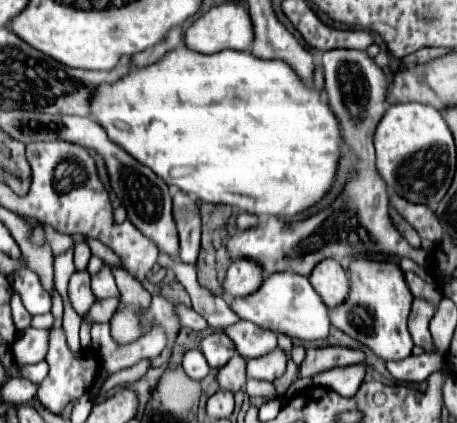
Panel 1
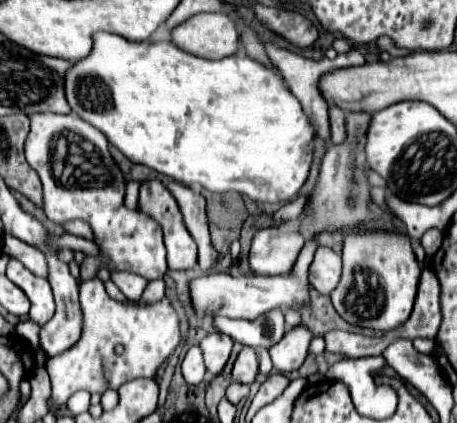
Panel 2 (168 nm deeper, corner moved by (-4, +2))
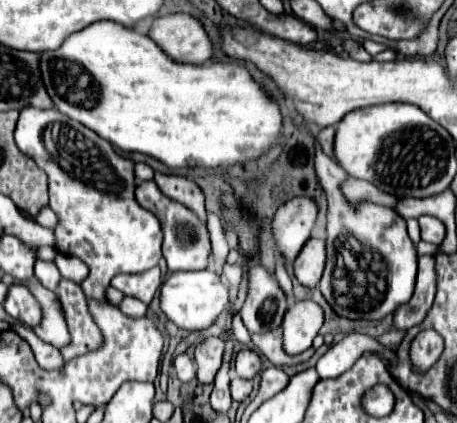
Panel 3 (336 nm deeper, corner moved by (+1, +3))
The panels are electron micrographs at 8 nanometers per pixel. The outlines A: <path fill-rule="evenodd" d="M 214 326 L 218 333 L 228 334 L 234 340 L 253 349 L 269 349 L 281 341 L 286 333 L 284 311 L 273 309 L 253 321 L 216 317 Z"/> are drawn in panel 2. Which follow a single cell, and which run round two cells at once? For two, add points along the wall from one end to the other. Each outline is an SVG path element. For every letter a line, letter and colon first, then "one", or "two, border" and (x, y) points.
A: one

